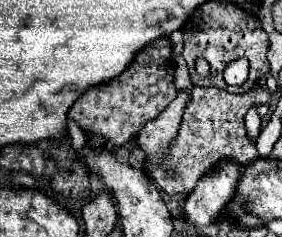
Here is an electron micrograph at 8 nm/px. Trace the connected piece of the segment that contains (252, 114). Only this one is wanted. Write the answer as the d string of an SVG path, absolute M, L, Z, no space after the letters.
M251 108L251 110L247 112L247 116L245 116L245 128L247 128L249 140L255 144L257 138L259 138L259 134L261 134L261 118L259 118L259 114L255 112L255 108Z

